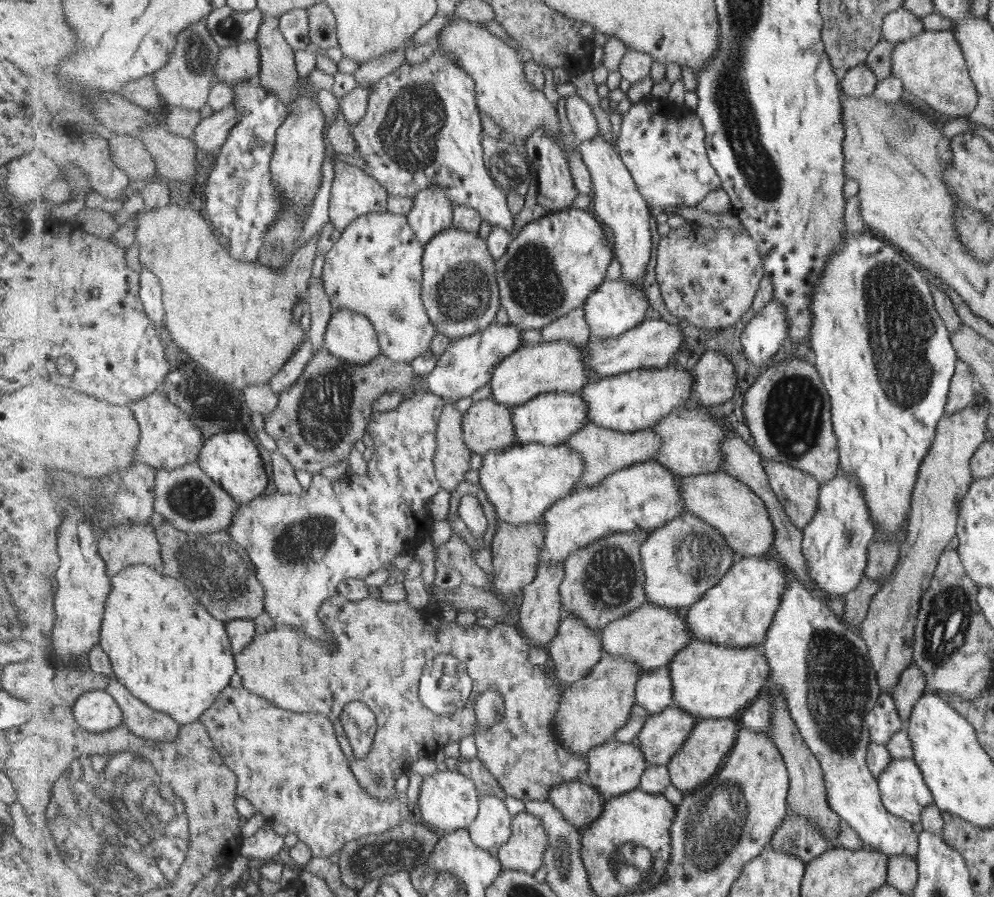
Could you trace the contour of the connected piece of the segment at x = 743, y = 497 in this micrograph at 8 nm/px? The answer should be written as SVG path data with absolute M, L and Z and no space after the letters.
M720 470L715 473L681 477L681 485L685 510L717 527L740 557L761 557L774 546L777 529L773 524L772 515L769 514L764 498L748 483Z

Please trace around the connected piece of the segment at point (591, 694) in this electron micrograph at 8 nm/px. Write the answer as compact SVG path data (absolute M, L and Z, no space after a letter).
M604 653L589 676L563 689L556 714L556 731L561 745L586 756L591 749L613 739L617 730L627 724L633 707L637 705L636 688L642 673L637 663Z

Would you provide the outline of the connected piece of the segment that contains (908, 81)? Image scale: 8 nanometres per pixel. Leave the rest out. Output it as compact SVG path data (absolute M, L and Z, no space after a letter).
M951 30L924 31L915 37L893 43L891 75L901 80L902 91L927 104L940 116L968 116L976 108L978 94L968 74L967 60Z

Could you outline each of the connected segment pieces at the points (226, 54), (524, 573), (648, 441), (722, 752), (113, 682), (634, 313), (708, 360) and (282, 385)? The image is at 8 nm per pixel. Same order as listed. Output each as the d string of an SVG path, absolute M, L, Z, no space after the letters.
M259 40L221 48L216 66L219 83L234 84L261 74L261 46Z
M498 518L498 529L494 541L490 544L493 555L493 572L491 576L496 590L507 599L515 599L517 594L524 594L523 588L531 584L537 576L540 562L541 550L545 546L545 523L543 520L532 523L513 524Z
M589 423L579 432L573 434L568 442L573 449L577 449L584 457L586 471L581 476L579 487L588 487L601 483L605 477L615 474L629 466L654 460L657 452L662 449L663 437L653 429L643 429L634 433L624 433L608 429L595 423Z
M701 719L689 734L683 748L668 764L672 784L683 794L694 792L704 786L713 775L717 775L737 742L736 722L727 719Z
M111 676L107 691L124 710L124 724L138 737L156 737L163 742L173 742L181 734L182 724L169 713L157 711L132 693L124 683Z
M621 278L605 279L596 292L589 296L583 307L592 333L606 339L619 337L643 323L645 314L649 312L649 298L645 296L641 283L633 283Z
M708 351L699 360L694 373L694 395L703 406L719 407L735 397L737 372L731 358L716 351Z
M307 336L306 342L300 347L300 350L293 356L292 360L287 362L281 373L277 374L276 377L271 378L268 383L272 390L277 394L281 395L285 390L292 388L301 378L301 374L304 373L304 369L313 358L313 348L310 342L310 337Z

